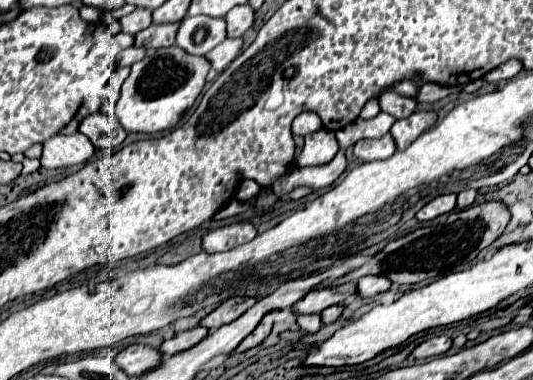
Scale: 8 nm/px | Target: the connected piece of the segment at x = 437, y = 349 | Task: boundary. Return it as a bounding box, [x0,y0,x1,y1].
[410,335,452,361]

